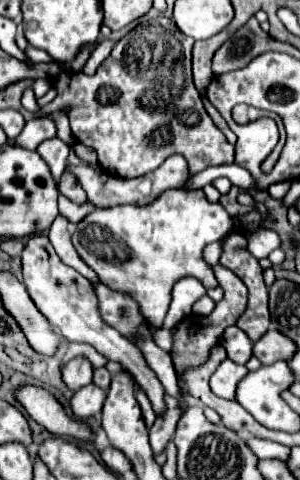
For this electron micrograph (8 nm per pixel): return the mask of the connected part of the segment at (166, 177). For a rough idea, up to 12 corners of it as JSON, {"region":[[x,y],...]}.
{"region":[[183,156],[141,178],[69,166],[97,208],[149,204],[189,180]]}

